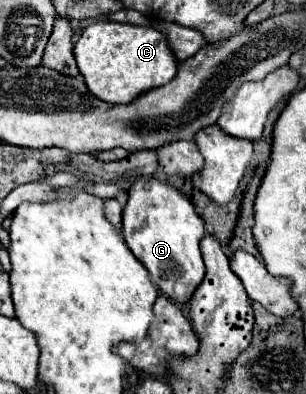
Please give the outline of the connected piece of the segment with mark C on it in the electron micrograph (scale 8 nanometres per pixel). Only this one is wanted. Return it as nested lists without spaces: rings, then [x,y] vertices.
[[[96,21],[90,27],[86,27],[74,47],[74,57],[76,57],[80,73],[86,79],[88,91],[96,95],[100,101],[106,101],[112,105],[128,103],[136,99],[140,93],[166,85],[176,75],[176,69],[178,69],[176,57],[172,49],[168,47],[166,35],[162,35],[160,31],[148,25],[130,25],[130,23],[114,23],[114,21]]]

